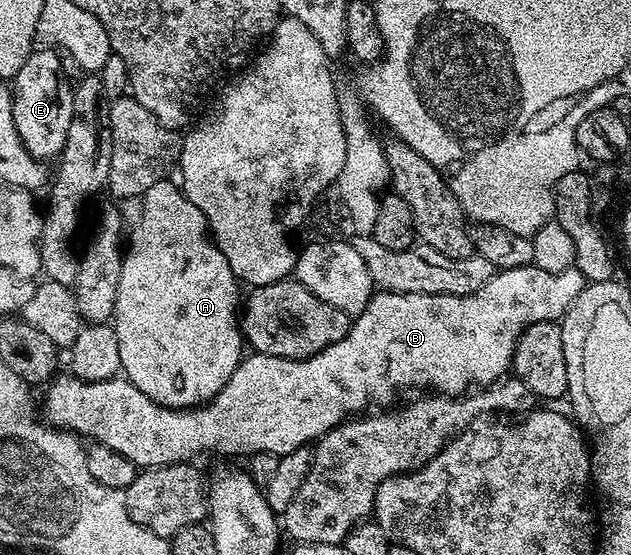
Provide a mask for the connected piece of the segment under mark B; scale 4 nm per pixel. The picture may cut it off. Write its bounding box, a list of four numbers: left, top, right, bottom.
[43,264,586,470]

